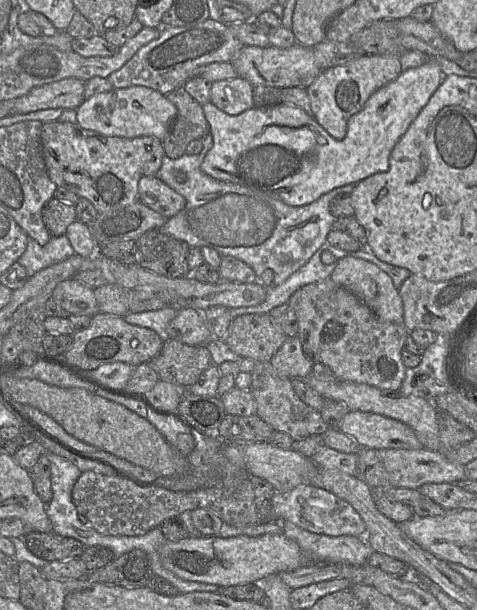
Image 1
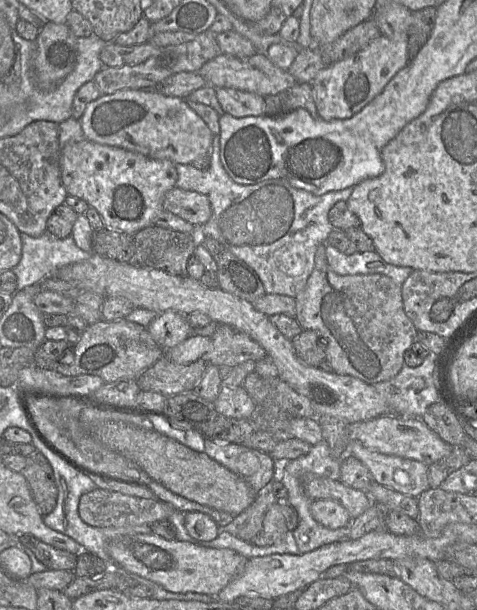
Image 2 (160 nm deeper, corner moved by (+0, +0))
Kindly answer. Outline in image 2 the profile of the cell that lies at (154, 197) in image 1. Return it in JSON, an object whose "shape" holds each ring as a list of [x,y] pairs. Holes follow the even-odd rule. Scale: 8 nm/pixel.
{"shape":[[[173,187],[166,192],[163,209],[194,226],[205,224],[211,217],[211,204],[206,195]]]}

